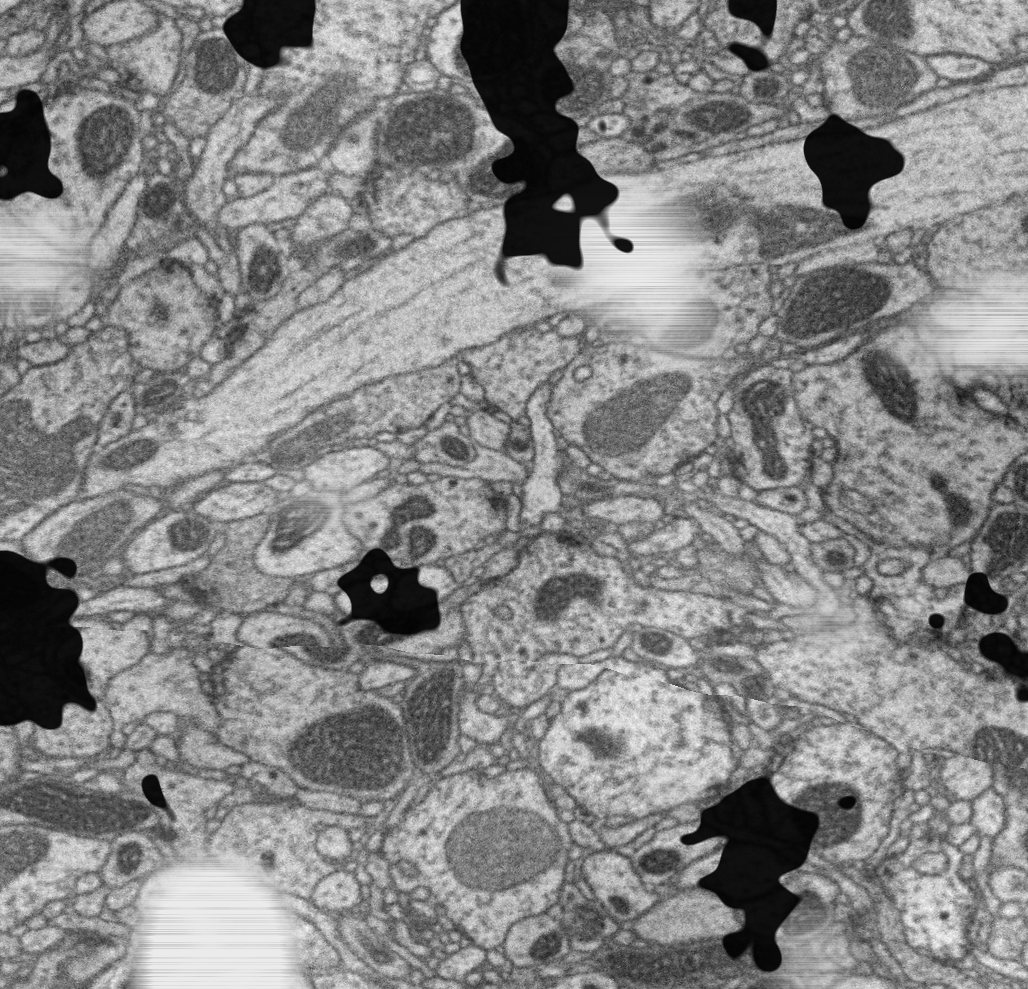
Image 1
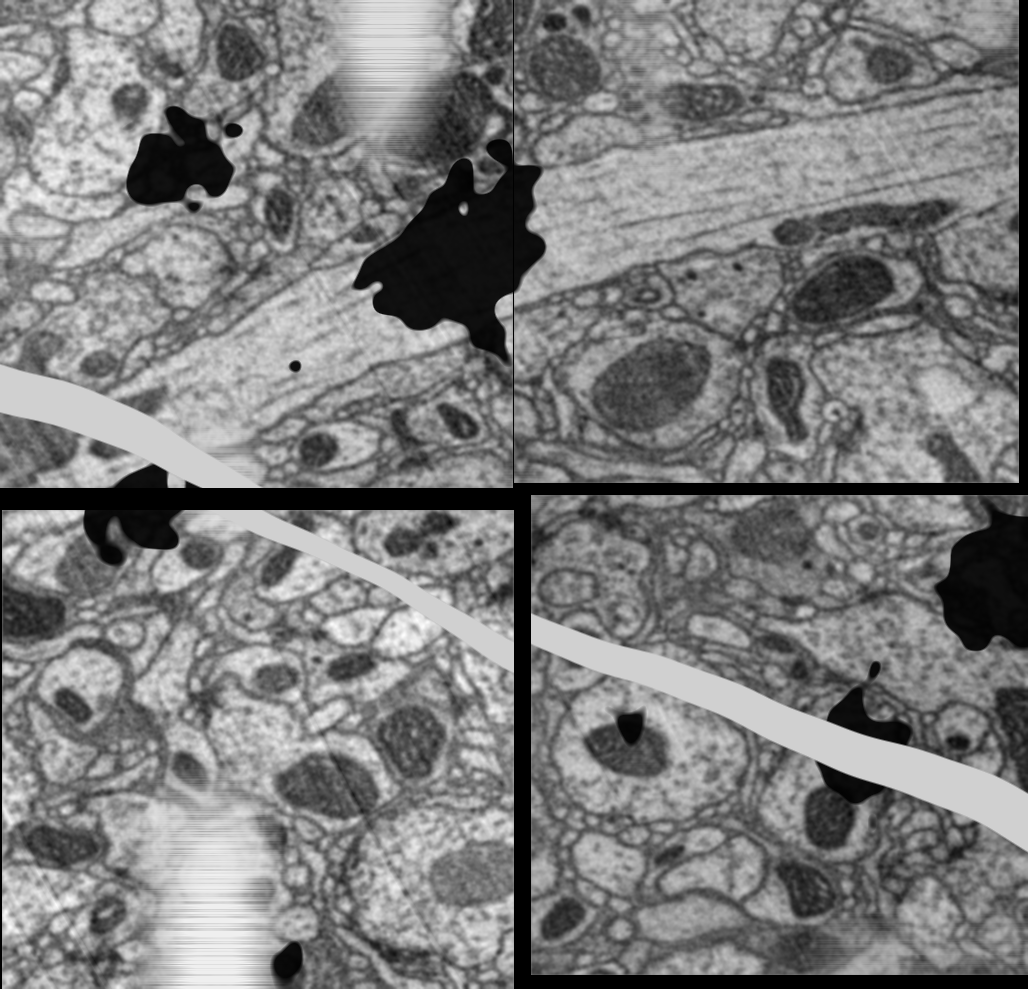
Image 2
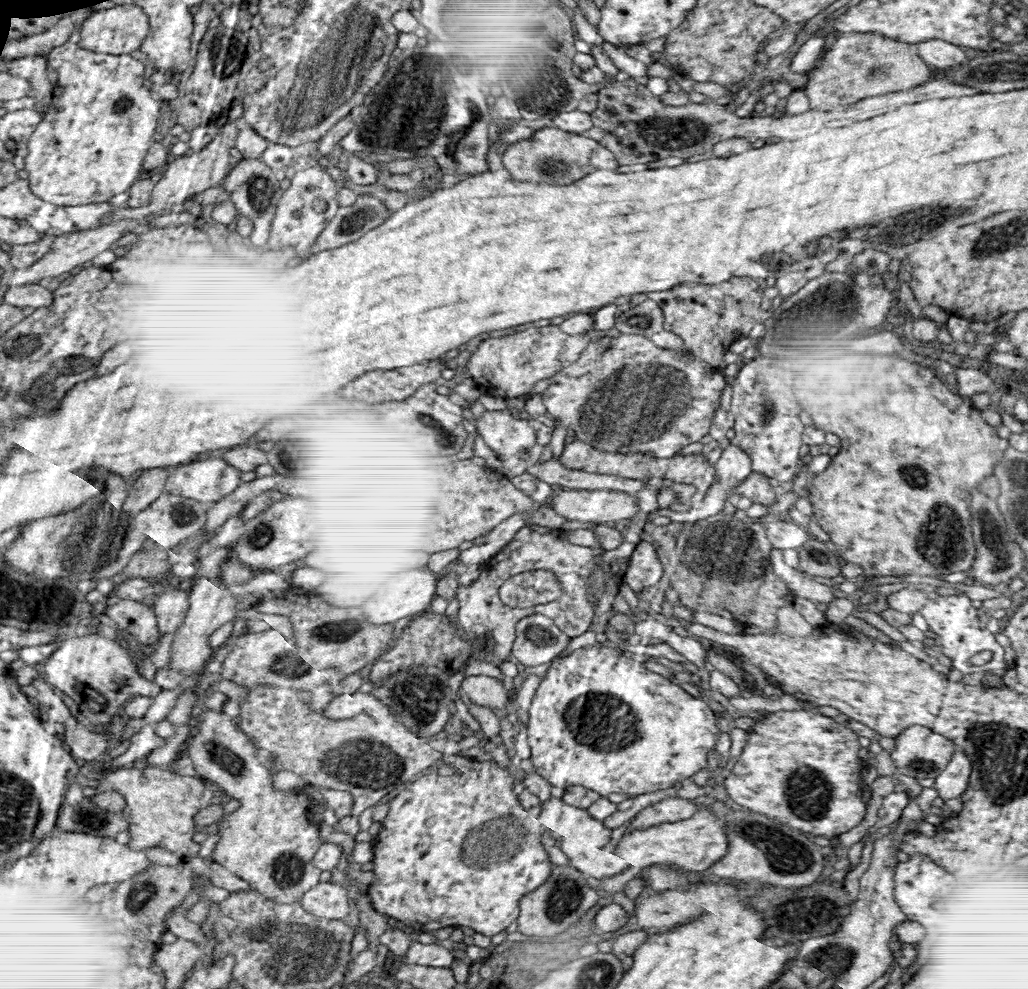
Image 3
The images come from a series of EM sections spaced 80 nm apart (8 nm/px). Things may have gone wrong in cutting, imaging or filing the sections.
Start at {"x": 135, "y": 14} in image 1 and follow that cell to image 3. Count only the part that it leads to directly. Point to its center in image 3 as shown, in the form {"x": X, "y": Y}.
{"x": 122, "y": 30}

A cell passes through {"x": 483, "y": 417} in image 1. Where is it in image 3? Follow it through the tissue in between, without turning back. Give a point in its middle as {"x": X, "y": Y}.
{"x": 509, "y": 435}

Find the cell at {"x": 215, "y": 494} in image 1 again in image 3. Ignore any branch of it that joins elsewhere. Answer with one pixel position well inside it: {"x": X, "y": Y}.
{"x": 207, "y": 481}

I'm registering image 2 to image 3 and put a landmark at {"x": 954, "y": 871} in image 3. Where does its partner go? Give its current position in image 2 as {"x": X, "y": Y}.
{"x": 964, "y": 905}

